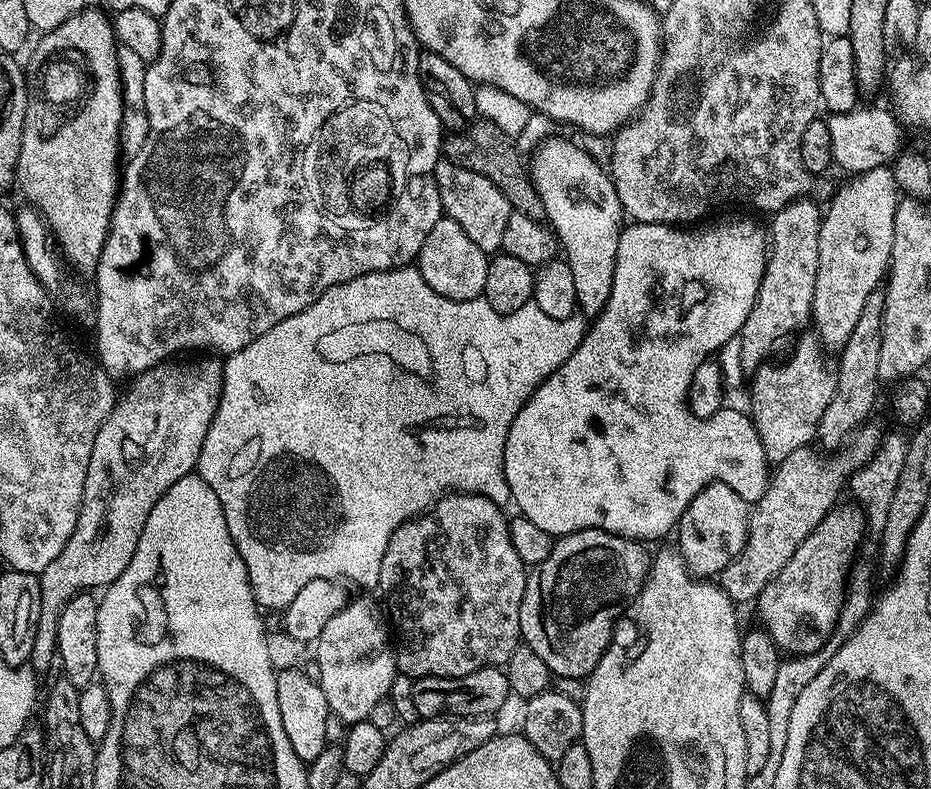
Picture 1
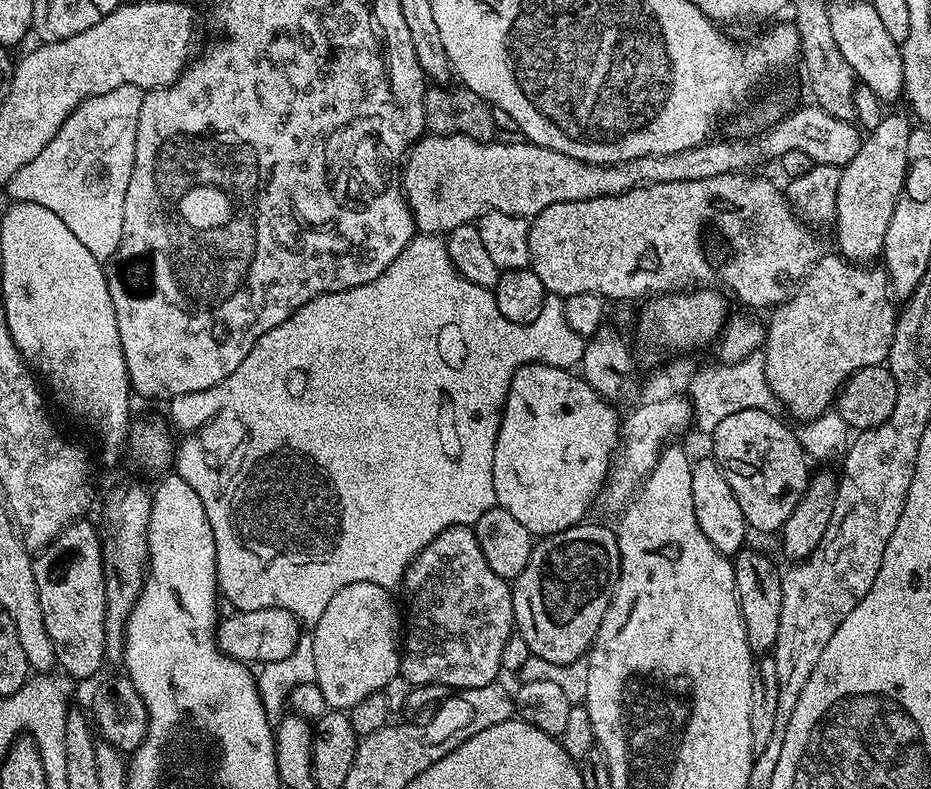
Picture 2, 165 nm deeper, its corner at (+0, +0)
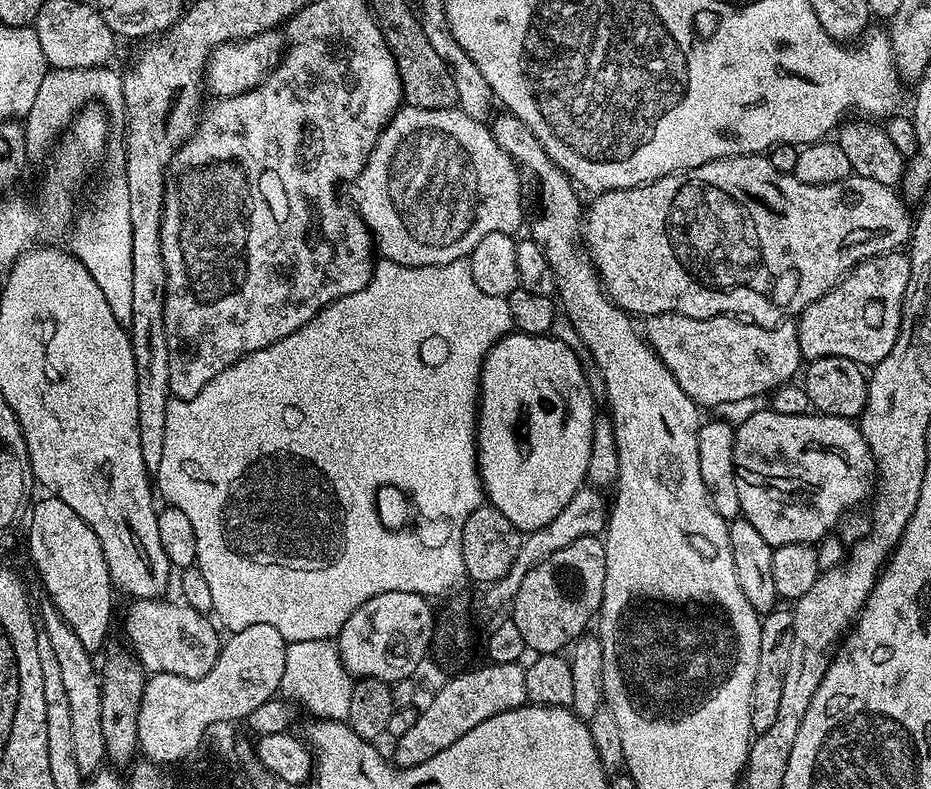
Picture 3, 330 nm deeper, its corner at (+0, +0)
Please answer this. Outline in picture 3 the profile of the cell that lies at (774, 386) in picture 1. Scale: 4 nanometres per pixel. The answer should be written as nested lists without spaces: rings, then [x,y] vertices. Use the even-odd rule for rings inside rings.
[[[900,250],[884,252],[857,264],[835,288],[800,313],[796,330],[801,357],[809,362],[837,356],[868,363],[868,366],[886,358],[898,338],[911,273],[911,259]]]

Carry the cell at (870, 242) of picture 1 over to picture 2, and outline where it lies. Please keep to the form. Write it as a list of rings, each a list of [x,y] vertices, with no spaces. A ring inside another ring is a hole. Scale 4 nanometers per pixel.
[[[889,111],[882,122],[861,139],[858,154],[843,165],[834,229],[839,255],[853,264],[867,265],[884,251],[886,230],[906,178],[906,150],[910,147],[912,129],[913,125],[908,124],[902,113]]]

